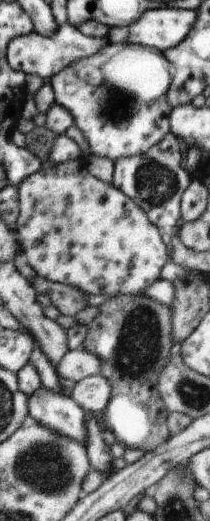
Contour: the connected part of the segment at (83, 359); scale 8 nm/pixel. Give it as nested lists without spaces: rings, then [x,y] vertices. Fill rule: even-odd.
[[[79,346],[65,354],[65,357],[59,362],[56,372],[77,383],[83,378],[100,374],[102,363],[96,353],[91,353]]]

